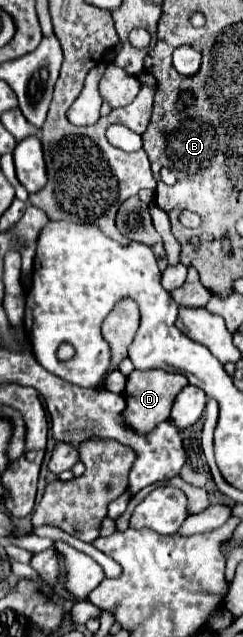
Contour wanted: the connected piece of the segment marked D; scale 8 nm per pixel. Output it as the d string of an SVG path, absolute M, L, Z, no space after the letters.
M133 370L131 376L127 378L127 388L125 388L125 400L127 400L127 408L123 412L125 424L129 424L131 428L135 428L141 434L153 430L159 422L165 422L169 418L173 400L185 386L187 386L185 376L177 374L177 372L165 372L165 370L141 372L141 370Z

